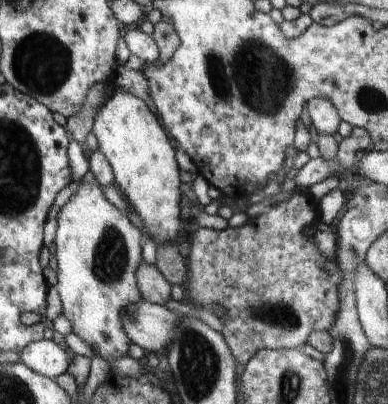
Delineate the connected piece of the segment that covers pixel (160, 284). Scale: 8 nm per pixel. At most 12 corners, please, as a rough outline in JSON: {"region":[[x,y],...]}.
{"region":[[141,263],[137,279],[145,302],[164,306],[172,285],[156,265]]}

